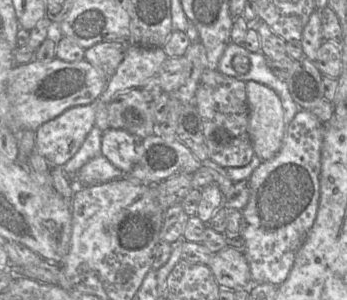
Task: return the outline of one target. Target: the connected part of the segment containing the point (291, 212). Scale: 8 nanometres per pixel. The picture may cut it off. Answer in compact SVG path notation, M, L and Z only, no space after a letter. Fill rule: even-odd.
M299 109L286 126L278 153L261 164L248 179L250 196L242 209L243 254L253 283L283 284L318 215L321 148L326 124L311 111Z

